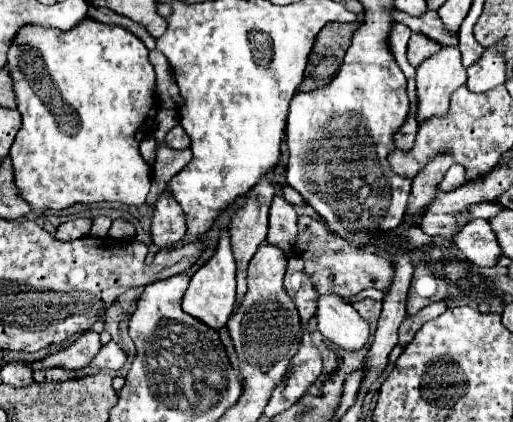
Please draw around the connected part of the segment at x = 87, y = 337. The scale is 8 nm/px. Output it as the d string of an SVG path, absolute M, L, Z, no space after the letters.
M89 330L83 332L69 348L59 350L51 356L47 356L41 362L31 362L31 368L51 368L51 366L65 366L65 368L73 368L73 370L81 370L87 368L89 362L95 358L95 354L101 350L101 340L99 334Z

